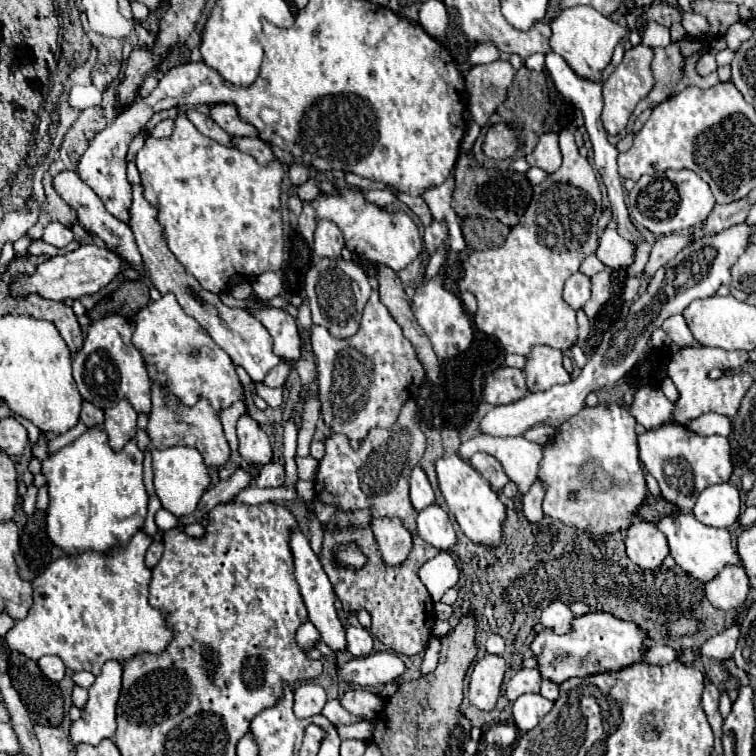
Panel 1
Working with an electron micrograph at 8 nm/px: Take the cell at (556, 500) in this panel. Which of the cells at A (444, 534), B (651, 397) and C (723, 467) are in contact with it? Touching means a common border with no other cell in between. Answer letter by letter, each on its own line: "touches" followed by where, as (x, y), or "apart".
A: apart
B: touches (632, 415)
C: touches (638, 452)

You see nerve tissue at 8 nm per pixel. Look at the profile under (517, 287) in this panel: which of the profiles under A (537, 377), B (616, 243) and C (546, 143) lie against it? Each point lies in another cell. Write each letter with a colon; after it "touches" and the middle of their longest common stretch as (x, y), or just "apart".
A: touches (546, 345)
B: touches (597, 244)
C: touches (560, 153)

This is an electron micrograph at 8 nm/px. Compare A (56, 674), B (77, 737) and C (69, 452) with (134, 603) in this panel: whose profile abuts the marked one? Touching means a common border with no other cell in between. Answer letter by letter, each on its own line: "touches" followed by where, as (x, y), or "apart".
A: touches (54, 655)
B: touches (107, 661)
C: touches (105, 553)

